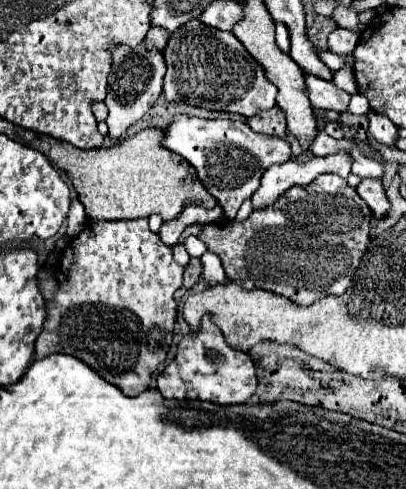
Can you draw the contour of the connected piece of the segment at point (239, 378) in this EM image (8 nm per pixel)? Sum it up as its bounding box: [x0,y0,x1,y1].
[156,313,258,405]

